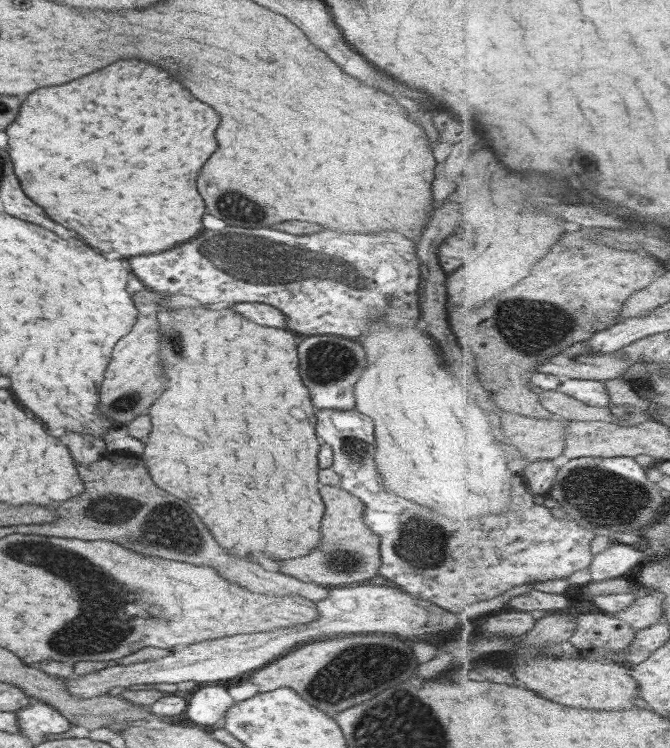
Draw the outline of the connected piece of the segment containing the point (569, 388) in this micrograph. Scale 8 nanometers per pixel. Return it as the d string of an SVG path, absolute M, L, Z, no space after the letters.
M563 379L559 390L589 406L609 406L611 404L609 392L607 392L604 381L601 380Z

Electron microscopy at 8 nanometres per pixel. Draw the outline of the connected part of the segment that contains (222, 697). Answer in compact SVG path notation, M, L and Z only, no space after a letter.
M205 686L188 696L185 705L185 716L189 721L201 726L211 726L213 729L223 728L225 711L233 706L235 699L232 692L223 690L221 686Z

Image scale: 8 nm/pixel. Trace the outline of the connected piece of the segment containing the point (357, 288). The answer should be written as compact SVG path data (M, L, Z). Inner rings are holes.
M223 226L218 233L207 233L197 238L189 239L182 242L181 246L175 246L167 252L161 254L149 254L149 256L133 256L129 258L129 267L131 275L135 276L145 289L153 290L154 293L165 292L169 294L183 294L183 296L190 296L193 300L197 300L201 304L211 304L215 306L216 303L221 303L225 306L225 302L261 302L261 304L269 304L273 308L277 308L287 320L287 330L297 332L297 336L319 335L337 335L352 340L357 340L363 330L368 328L368 318L372 320L384 320L386 324L392 326L414 326L420 324L418 316L418 294L417 287L420 281L419 263L416 257L417 241L413 238L405 238L400 232L393 232L392 230L382 230L379 233L363 233L363 232L317 232L316 234L305 234L305 236L291 236L281 231L268 229L268 227L261 228L243 228L239 226L229 227Z

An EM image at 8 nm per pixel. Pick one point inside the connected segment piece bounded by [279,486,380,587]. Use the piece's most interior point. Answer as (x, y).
(348, 552)

